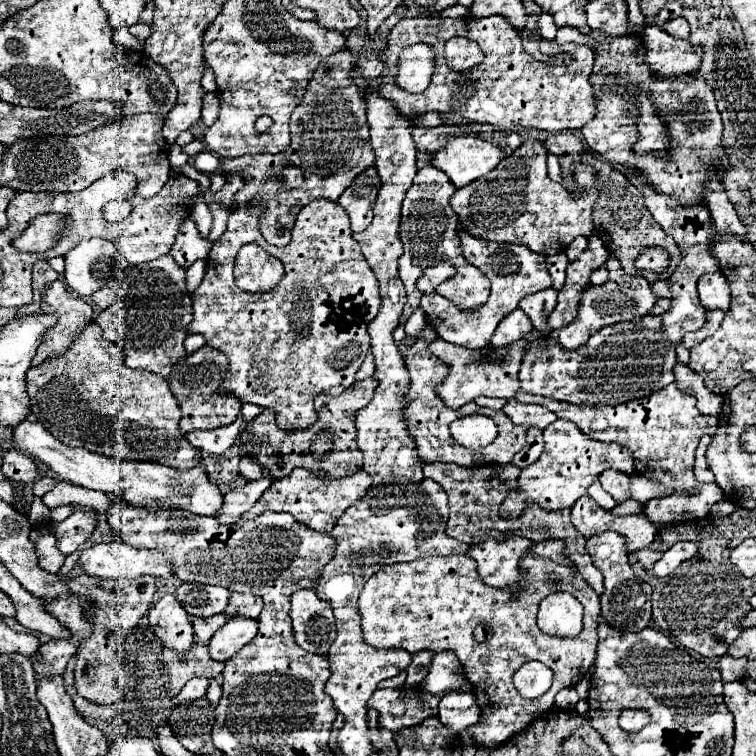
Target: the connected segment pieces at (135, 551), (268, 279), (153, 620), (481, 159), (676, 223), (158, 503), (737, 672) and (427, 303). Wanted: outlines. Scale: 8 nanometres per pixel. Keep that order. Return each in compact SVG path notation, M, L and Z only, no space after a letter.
M109 542L109 544L93 544L91 548L81 552L79 566L83 574L95 578L139 578L143 574L151 576L171 576L171 562L163 554L145 548L133 548L125 542Z
M245 244L237 254L237 286L251 294L265 294L283 278L283 264L257 244Z
M165 594L149 612L149 626L167 648L179 654L187 652L195 640L189 614L179 606L173 594Z
M459 136L451 138L451 142L445 142L443 148L433 152L429 164L443 170L455 188L463 188L491 172L501 158L505 158L505 152L499 146L481 138Z
M629 178L643 194L645 206L653 214L655 222L675 240L681 250L681 262L671 274L671 308L661 316L635 318L633 322L619 322L597 330L585 346L573 352L563 352L557 342L549 336L541 336L533 342L519 370L521 390L543 394L553 400L565 400L573 404L619 404L635 398L645 398L659 392L675 380L673 366L677 362L675 346L683 340L687 332L699 330L705 324L705 308L697 296L697 280L703 274L719 270L719 260L711 254L715 230L711 226L709 210L705 204L695 204L683 208L675 198L649 190L649 182L643 178Z
M23 420L13 428L11 446L15 450L27 452L45 466L49 466L61 480L101 490L105 494L115 494L133 502L135 506L151 506L151 508L183 508L193 514L201 516L215 516L223 508L223 494L217 490L215 484L201 474L201 468L191 470L175 470L161 466L157 462L143 462L143 460L113 460L103 454L87 452L83 448L71 448L59 442L53 434L49 434L39 422Z
M723 654L717 658L717 668L721 672L723 682L745 678L747 664L749 664L749 658L731 658L729 654Z
M459 230L461 250L469 264L477 266L489 280L491 280L491 296L479 308L471 312L461 312L451 300L439 294L425 294L421 298L421 310L425 312L429 324L437 330L439 338L445 342L461 344L467 348L483 348L489 344L497 324L517 308L519 300L527 294L545 290L551 286L551 276L547 272L547 260L543 254L535 254L527 250L527 246L519 244L501 244L501 242L487 242L475 236L469 236L465 230Z

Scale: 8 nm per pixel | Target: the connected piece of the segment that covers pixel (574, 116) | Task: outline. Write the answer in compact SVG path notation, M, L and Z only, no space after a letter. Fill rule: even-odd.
M415 16L415 18L401 18L389 34L389 46L411 46L415 42L425 42L435 46L437 68L431 78L431 84L421 94L411 94L399 90L395 86L397 74L397 54L383 54L381 60L387 62L387 82L385 76L379 84L381 96L391 98L401 114L409 120L429 110L437 112L457 112L461 118L469 122L487 122L497 130L513 130L521 122L531 122L531 128L537 130L571 130L585 126L595 114L595 98L591 94L589 74L595 62L595 52L589 46L579 46L579 52L573 54L575 62L565 65L547 65L535 58L531 58L523 46L519 32L507 18L503 16L487 16L487 18L441 18L441 16ZM451 36L467 36L473 38L483 54L485 60L471 70L451 70L443 58L443 46Z

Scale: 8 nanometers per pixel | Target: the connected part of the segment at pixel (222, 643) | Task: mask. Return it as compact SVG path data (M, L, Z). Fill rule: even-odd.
M229 618L217 634L213 634L209 642L209 654L215 660L229 660L237 654L245 644L249 644L257 636L259 620L253 618Z

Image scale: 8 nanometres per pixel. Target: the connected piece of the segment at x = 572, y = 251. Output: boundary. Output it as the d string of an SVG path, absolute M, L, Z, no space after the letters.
M579 236L579 238L575 238L575 240L567 246L565 254L569 256L569 262L575 262L575 258L579 258L579 254L587 248L587 242L589 242L587 236Z

